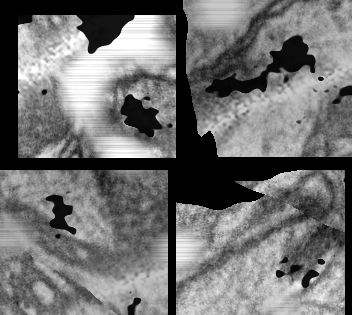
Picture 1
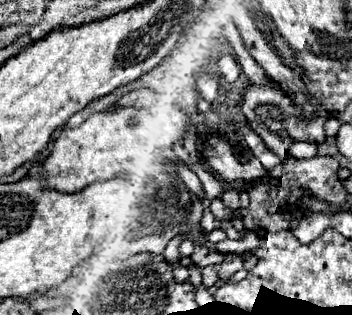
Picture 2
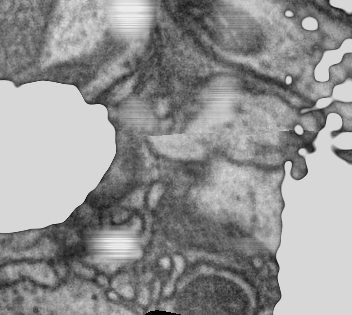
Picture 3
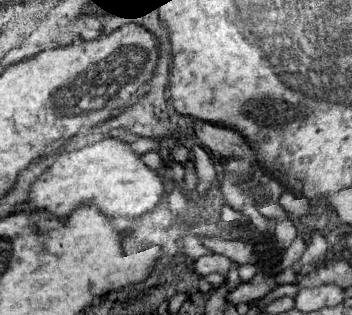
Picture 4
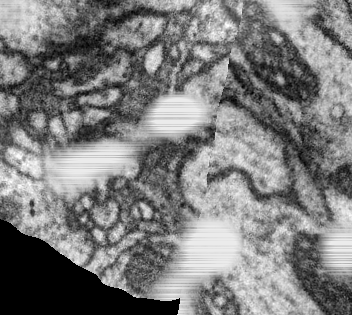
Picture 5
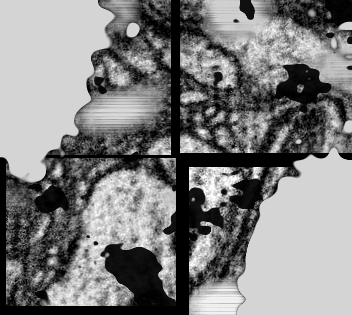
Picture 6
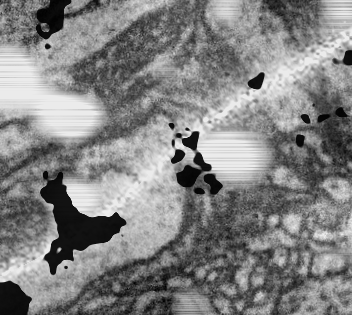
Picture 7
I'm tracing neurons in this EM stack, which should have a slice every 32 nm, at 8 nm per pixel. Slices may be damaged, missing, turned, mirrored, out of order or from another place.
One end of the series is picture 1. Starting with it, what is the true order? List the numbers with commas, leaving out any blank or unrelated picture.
1, 2, 3, 4, 5, 6, 7

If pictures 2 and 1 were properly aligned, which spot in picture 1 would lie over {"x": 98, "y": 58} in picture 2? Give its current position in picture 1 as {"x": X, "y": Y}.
{"x": 267, "y": 271}

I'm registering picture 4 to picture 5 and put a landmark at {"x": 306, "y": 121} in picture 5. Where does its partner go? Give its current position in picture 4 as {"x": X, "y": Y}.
{"x": 43, "y": 133}

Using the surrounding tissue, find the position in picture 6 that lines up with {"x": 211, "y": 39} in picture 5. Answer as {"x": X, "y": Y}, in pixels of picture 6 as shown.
{"x": 237, "y": 141}

